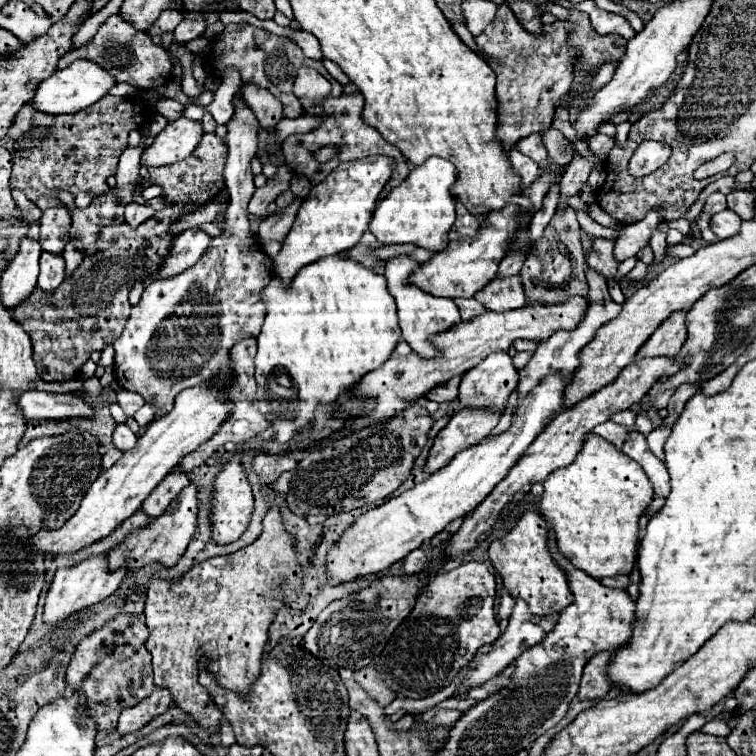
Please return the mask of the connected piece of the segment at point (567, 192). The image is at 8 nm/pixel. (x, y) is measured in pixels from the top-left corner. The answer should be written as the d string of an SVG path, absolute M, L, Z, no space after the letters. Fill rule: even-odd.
M577 155L569 167L565 169L563 177L561 177L561 191L559 191L559 205L557 205L557 213L561 213L567 205L567 199L571 197L579 197L581 195L581 187L587 183L587 177L591 173L591 169L597 165L597 157L585 159L581 155Z

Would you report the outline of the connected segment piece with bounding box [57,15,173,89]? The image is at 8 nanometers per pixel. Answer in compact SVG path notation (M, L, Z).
M119 15L107 17L107 21L99 27L99 31L95 33L95 37L91 41L87 41L83 47L73 49L67 55L63 55L57 63L57 69L67 67L75 59L91 59L91 61L99 63L101 67L105 67L107 71L111 71L119 83L125 81L139 89L163 85L173 79L173 73L171 73L173 63L171 63L169 53L163 47L157 47L145 31L137 31L133 25L129 25Z

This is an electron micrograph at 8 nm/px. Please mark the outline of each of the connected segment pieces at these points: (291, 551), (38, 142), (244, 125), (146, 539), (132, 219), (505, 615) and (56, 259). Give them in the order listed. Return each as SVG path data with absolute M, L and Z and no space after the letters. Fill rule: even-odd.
M265 485L261 491L269 509L259 539L231 555L201 561L175 581L153 575L147 589L147 649L153 655L155 685L169 687L175 703L210 734L220 730L223 714L197 679L197 659L207 655L211 659L209 671L217 675L219 685L243 693L259 675L261 657L267 645L267 629L277 609L295 601L303 585L303 567L297 561L297 541L293 535L289 537L283 525L281 505L285 497Z
M113 99L111 107L105 107L105 111L79 111L77 115L49 115L35 111L29 103L17 113L13 127L9 127L9 135L1 139L1 145L9 149L13 155L13 173L11 173L11 189L21 189L31 201L47 201L59 199L55 197L57 189L67 189L75 195L75 203L79 209L85 209L91 205L91 201L97 195L107 193L111 187L107 185L107 177L115 175L119 155L127 149L127 137L131 129L141 129L149 123L151 115L143 107L143 103L137 103L133 99Z
M233 97L235 103L235 113L231 117L231 121L227 123L227 145L229 145L229 159L225 165L225 185L229 191L229 207L227 211L247 211L247 203L255 191L253 185L253 173L251 173L251 159L257 153L257 119L253 115L253 111L243 103L241 97Z
M187 485L179 495L177 499L173 499L173 503L165 509L163 515L155 517L149 521L147 527L141 527L141 529L135 529L131 531L117 547L113 547L109 551L109 569L119 569L121 565L127 565L127 569L135 571L139 567L145 567L153 561L161 561L163 565L167 567L173 567L177 563L177 559L185 553L189 541L193 539L195 531L197 531L197 513L199 513L199 487L197 485ZM135 543L143 549L135 549Z
M157 197L157 199L149 199L147 203L135 203L131 201L129 205L125 205L125 221L131 225L131 227L137 227L139 223L147 221L149 217L155 215L155 211L159 211L163 205L163 199Z
M505 591L505 593L501 595L501 603L499 603L499 617L501 617L501 619L509 619L511 609L513 609L513 603L515 603L515 599L509 597L509 593Z
M43 251L43 255L41 255L41 273L39 273L37 287L43 289L43 291L53 291L61 285L63 279L65 279L65 261L63 261L63 257Z

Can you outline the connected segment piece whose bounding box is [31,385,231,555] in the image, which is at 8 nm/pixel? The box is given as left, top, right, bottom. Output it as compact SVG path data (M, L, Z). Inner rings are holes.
M205 385L181 391L175 399L175 407L165 417L153 421L137 439L137 445L125 451L113 467L103 471L91 483L77 513L59 529L41 529L31 539L31 543L39 551L57 555L73 553L93 541L107 537L123 519L127 519L141 507L149 491L153 491L153 487L157 487L157 483L161 483L161 479L169 471L173 471L173 467L177 467L187 453L195 451L201 443L205 443L213 435L213 431L219 429L225 417L231 415L229 405L221 403L221 391L223 387L219 385Z

